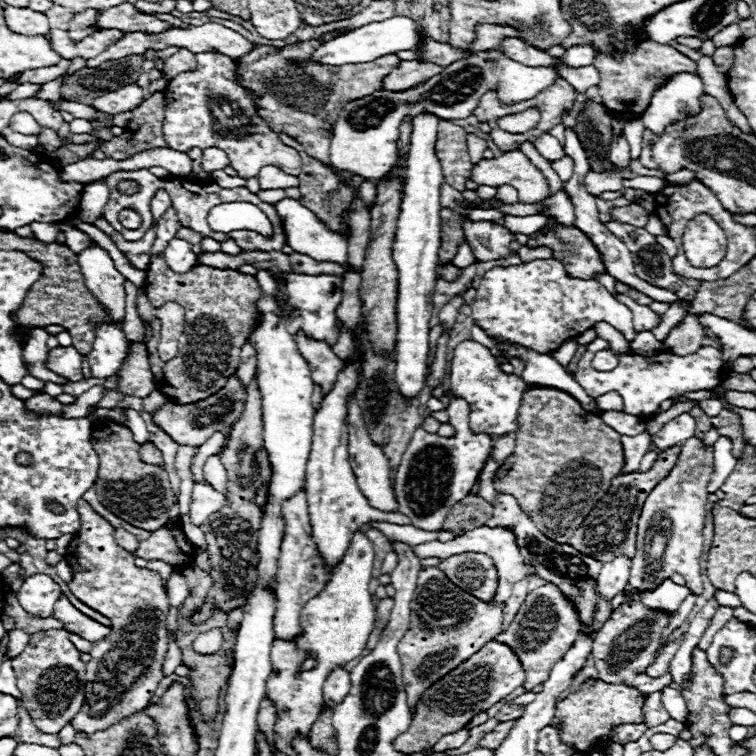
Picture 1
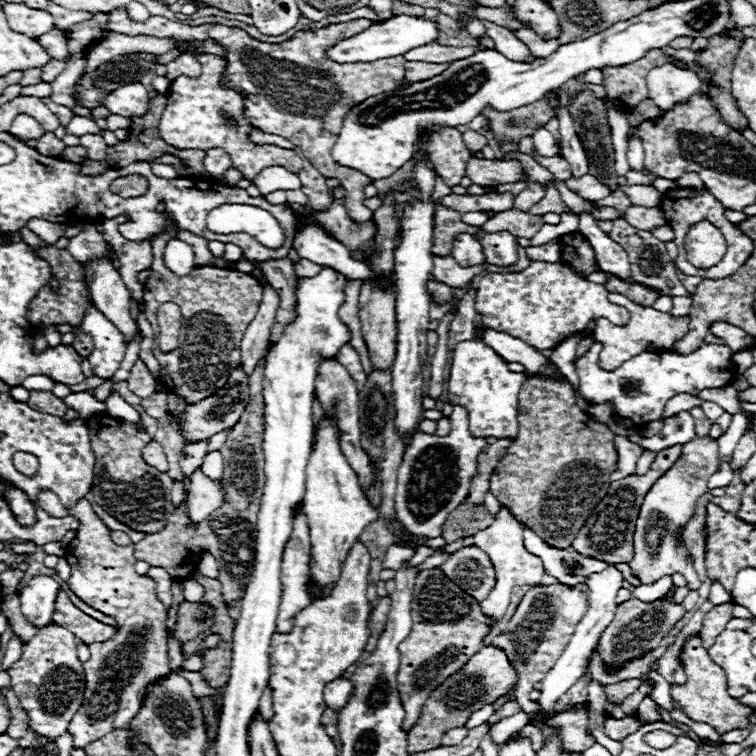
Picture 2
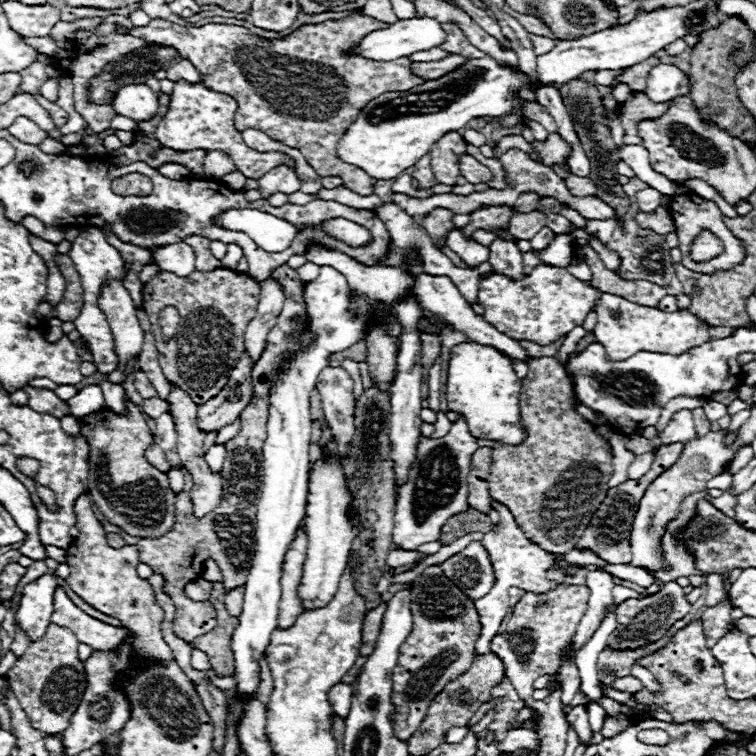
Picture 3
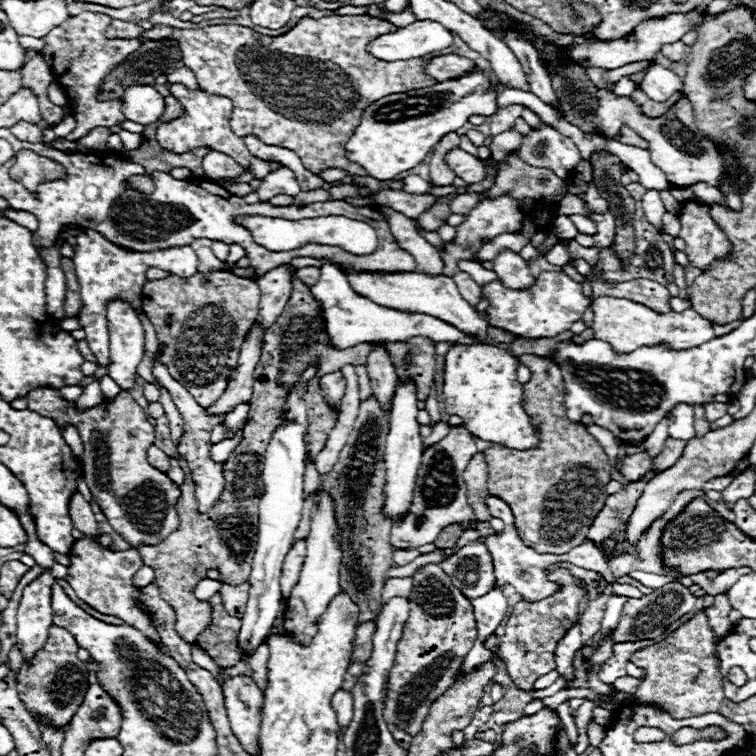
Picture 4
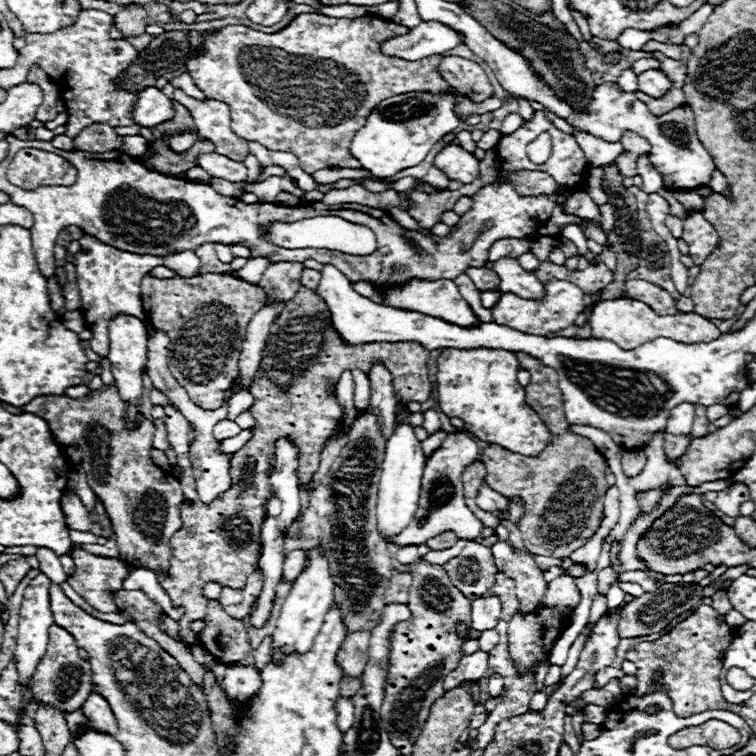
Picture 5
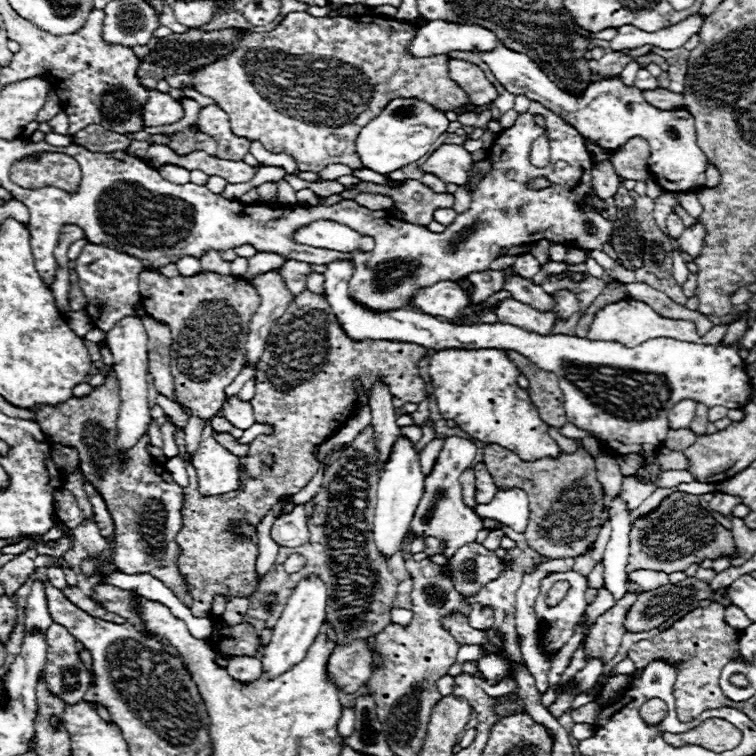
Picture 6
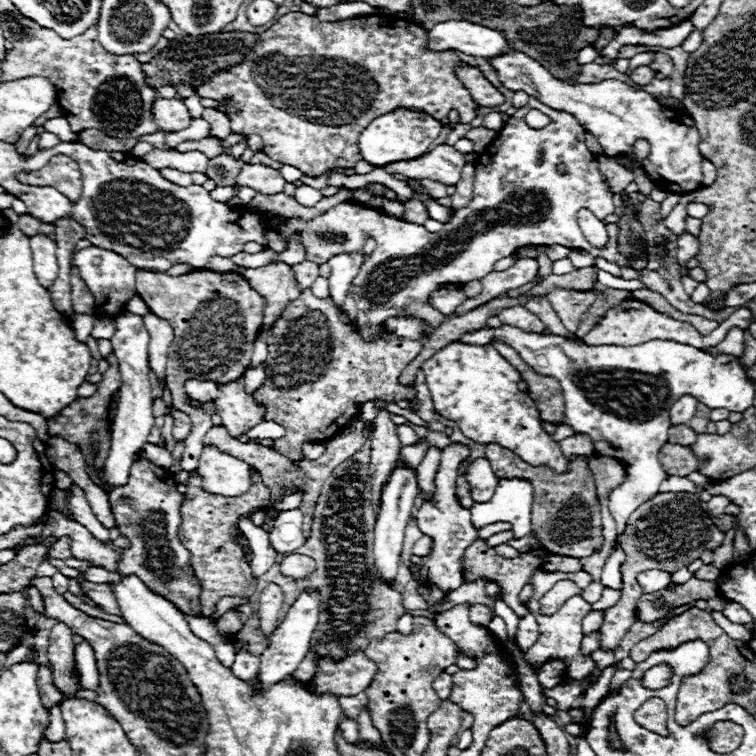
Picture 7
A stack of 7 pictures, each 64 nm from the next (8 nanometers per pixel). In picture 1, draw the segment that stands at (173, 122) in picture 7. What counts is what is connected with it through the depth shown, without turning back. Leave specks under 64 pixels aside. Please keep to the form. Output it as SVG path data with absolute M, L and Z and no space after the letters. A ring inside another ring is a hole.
M136 84L124 86L116 92L108 92L104 96L98 96L96 100L92 100L92 108L98 112L106 112L106 114L118 114L118 112L126 112L126 110L134 110L140 102L142 102L142 88Z

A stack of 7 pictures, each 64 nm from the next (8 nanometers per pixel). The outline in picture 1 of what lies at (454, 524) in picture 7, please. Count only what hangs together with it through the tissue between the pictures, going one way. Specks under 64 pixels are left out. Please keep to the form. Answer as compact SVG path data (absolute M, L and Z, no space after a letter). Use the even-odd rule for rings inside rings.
M448 396L450 406L450 422L456 428L454 436L446 438L437 434L426 432L419 427L412 436L412 442L408 444L402 462L396 470L394 478L394 490L396 500L400 504L398 512L412 518L412 526L422 530L438 530L442 528L442 522L448 514L448 510L462 498L466 498L472 492L474 482L478 480L486 456L492 448L492 440L486 434L474 434L468 426L470 418L470 406L466 400Z

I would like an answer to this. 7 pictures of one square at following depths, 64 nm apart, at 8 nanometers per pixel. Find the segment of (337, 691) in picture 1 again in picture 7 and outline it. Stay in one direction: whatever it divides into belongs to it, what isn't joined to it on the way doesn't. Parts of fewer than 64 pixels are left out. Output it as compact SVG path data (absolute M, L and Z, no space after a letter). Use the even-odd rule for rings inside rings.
M342 718L342 722L338 724L338 728L342 730L342 736L352 744L358 738L358 728L356 728L356 720L354 718Z

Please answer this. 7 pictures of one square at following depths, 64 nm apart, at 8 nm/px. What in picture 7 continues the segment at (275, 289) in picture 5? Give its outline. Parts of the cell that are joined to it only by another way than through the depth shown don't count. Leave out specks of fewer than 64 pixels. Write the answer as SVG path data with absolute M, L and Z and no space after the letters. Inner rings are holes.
M304 260L300 264L292 264L292 274L294 274L294 278L296 278L298 286L300 286L300 292L306 290L306 288L310 288L312 282L320 276L318 274L318 264L308 262L308 260Z

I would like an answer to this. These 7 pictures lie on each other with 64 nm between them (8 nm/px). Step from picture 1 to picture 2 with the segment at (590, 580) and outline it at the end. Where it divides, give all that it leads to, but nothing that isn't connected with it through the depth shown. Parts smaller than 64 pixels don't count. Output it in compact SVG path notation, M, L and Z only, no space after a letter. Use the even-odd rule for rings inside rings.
M524 524L522 530L524 530L524 546L528 546L528 552L536 554L542 560L544 572L548 576L554 576L560 584L564 586L586 584L588 574L596 572L594 558L586 558L574 548L558 550L554 546L548 546L538 534L534 534L534 530L526 528Z

